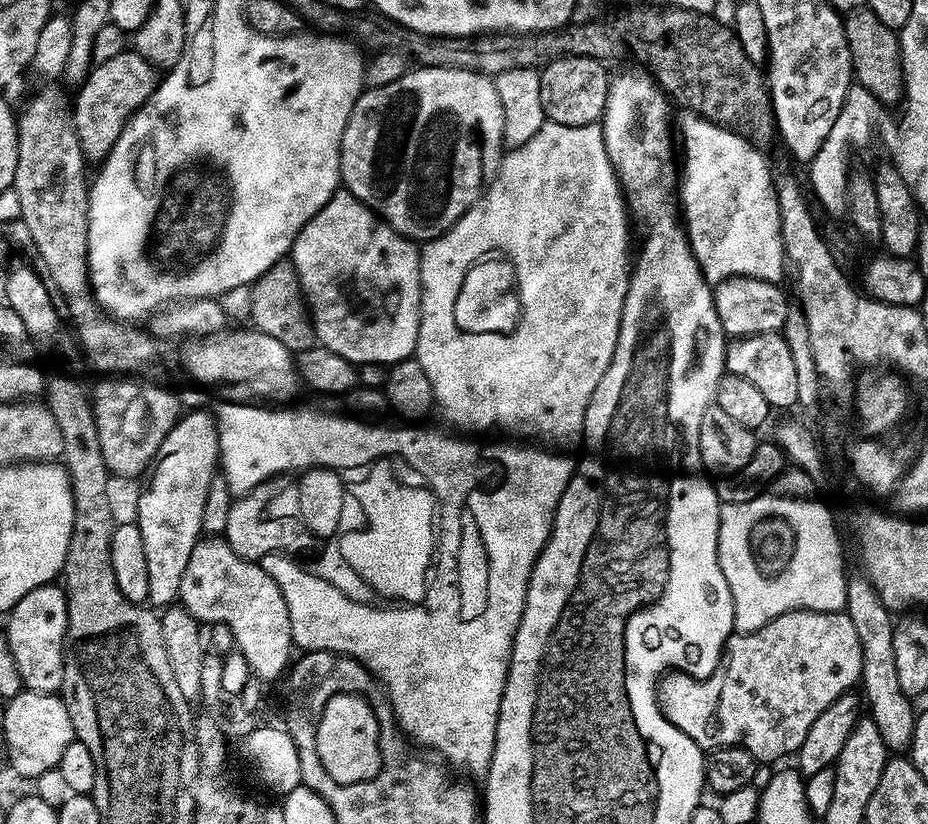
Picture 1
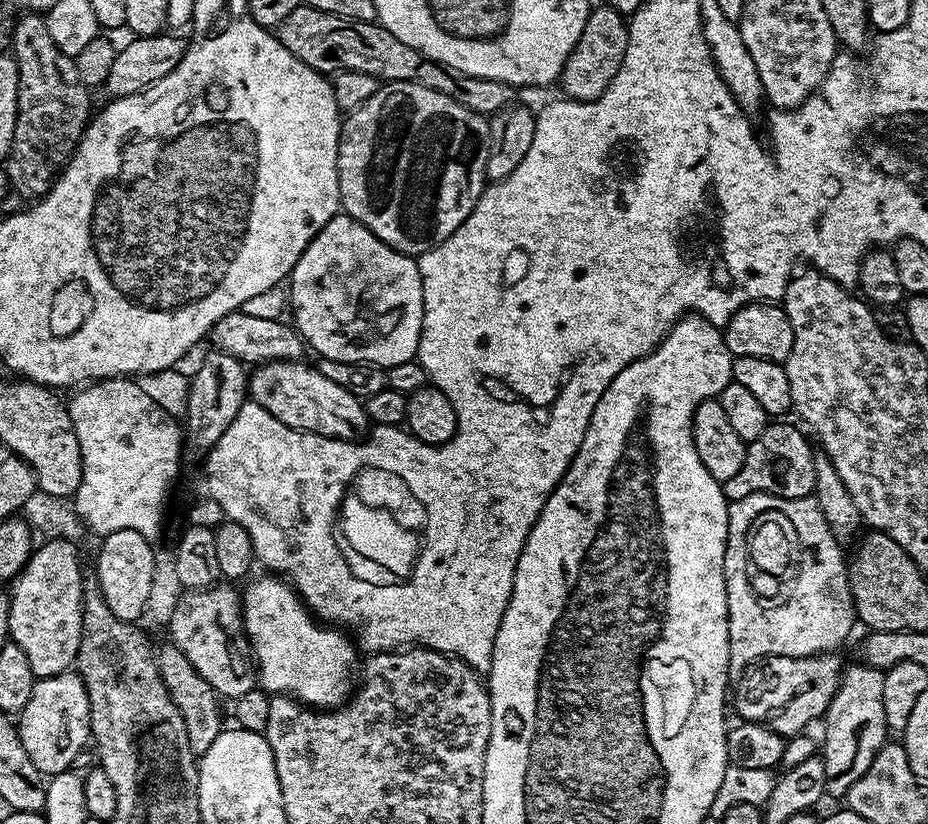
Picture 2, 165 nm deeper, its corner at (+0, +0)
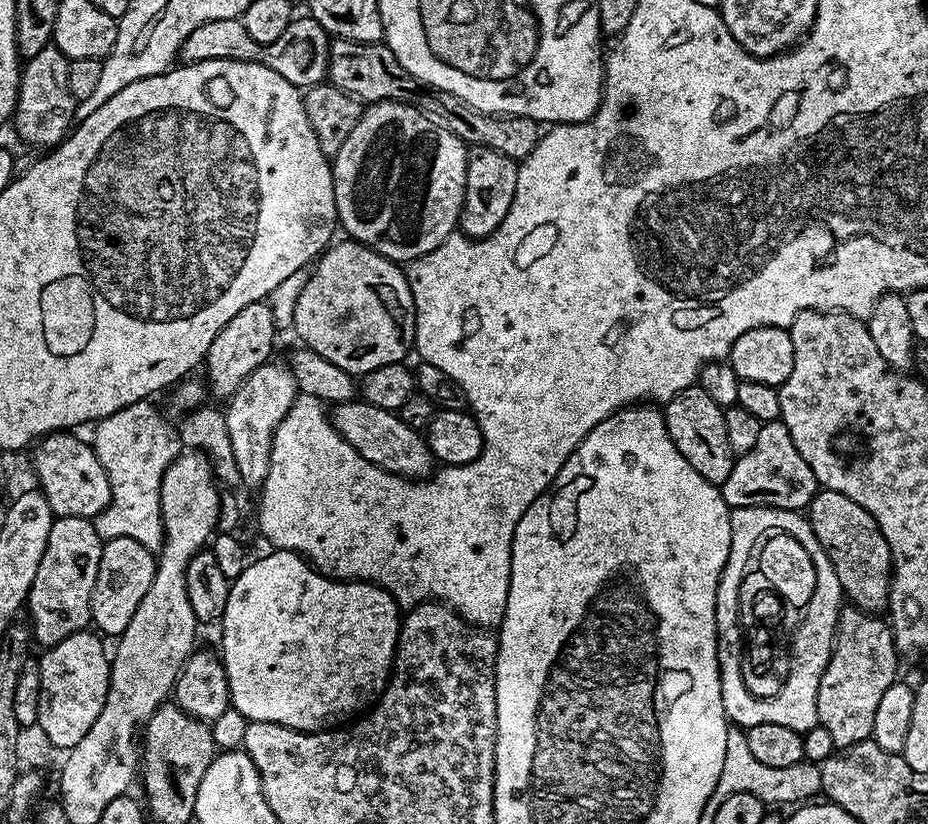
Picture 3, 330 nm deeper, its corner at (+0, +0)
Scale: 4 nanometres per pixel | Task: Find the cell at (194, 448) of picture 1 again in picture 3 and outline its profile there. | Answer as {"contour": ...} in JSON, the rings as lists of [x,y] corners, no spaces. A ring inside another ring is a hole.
{"contour":[[[259,300],[250,306],[242,306],[242,310],[238,310],[238,314],[234,314],[234,318],[230,318],[222,330],[218,330],[204,357],[202,372],[208,375],[206,388],[211,399],[213,396],[220,400],[216,402],[226,402],[236,393],[238,386],[242,386],[242,382],[246,382],[246,378],[258,370],[258,366],[269,363],[271,356],[268,355],[272,352],[276,336],[278,329],[274,326],[274,316],[270,314],[270,306],[265,301]]]}

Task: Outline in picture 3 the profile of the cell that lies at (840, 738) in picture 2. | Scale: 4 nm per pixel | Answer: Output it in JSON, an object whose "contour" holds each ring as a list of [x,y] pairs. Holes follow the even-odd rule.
{"contour":[[[845,606],[840,609],[835,626],[836,642],[832,645],[826,674],[822,674],[822,682],[818,686],[816,705],[818,724],[830,734],[835,747],[843,750],[871,737],[878,701],[898,680],[898,653],[891,623],[879,615],[855,606]]]}

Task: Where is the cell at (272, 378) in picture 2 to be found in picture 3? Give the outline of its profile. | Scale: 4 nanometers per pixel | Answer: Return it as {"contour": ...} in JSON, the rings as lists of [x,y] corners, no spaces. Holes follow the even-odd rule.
{"contour":[[[357,398],[335,405],[331,409],[330,419],[340,437],[350,442],[350,446],[354,446],[366,462],[409,480],[422,480],[433,475],[434,457],[428,449],[427,439],[417,429],[406,426],[397,413],[370,406],[365,400]]]}

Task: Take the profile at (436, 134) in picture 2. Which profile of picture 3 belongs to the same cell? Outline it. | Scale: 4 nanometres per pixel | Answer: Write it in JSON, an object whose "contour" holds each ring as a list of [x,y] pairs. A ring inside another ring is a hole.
{"contour":[[[383,100],[377,104],[369,104],[365,107],[364,113],[358,118],[358,126],[350,130],[350,138],[338,150],[338,154],[331,161],[332,185],[334,186],[334,202],[336,203],[336,219],[341,229],[345,228],[347,235],[359,244],[365,244],[367,248],[373,248],[378,254],[382,254],[388,260],[397,262],[411,262],[430,254],[438,245],[457,231],[460,222],[460,211],[464,205],[466,194],[466,166],[468,165],[469,145],[465,144],[448,129],[448,125],[439,119],[433,118],[426,112],[421,112],[412,104],[403,104],[397,100]]]}

